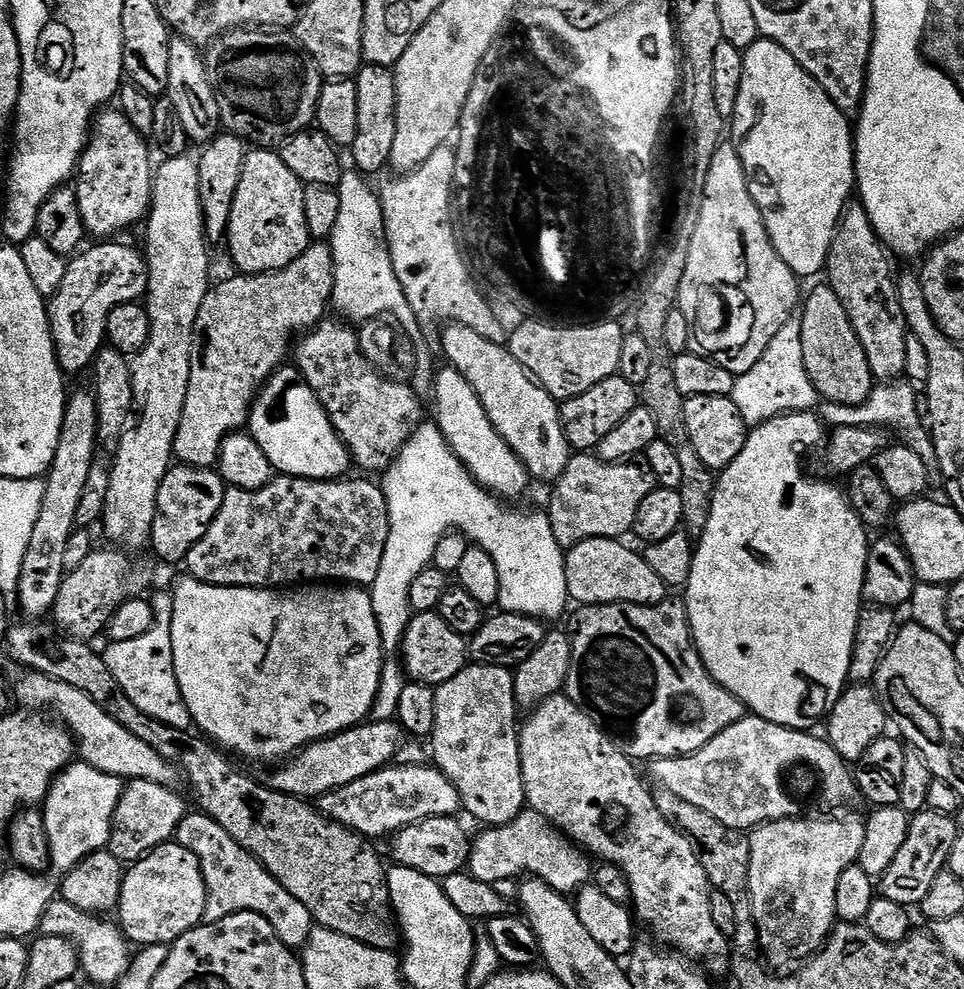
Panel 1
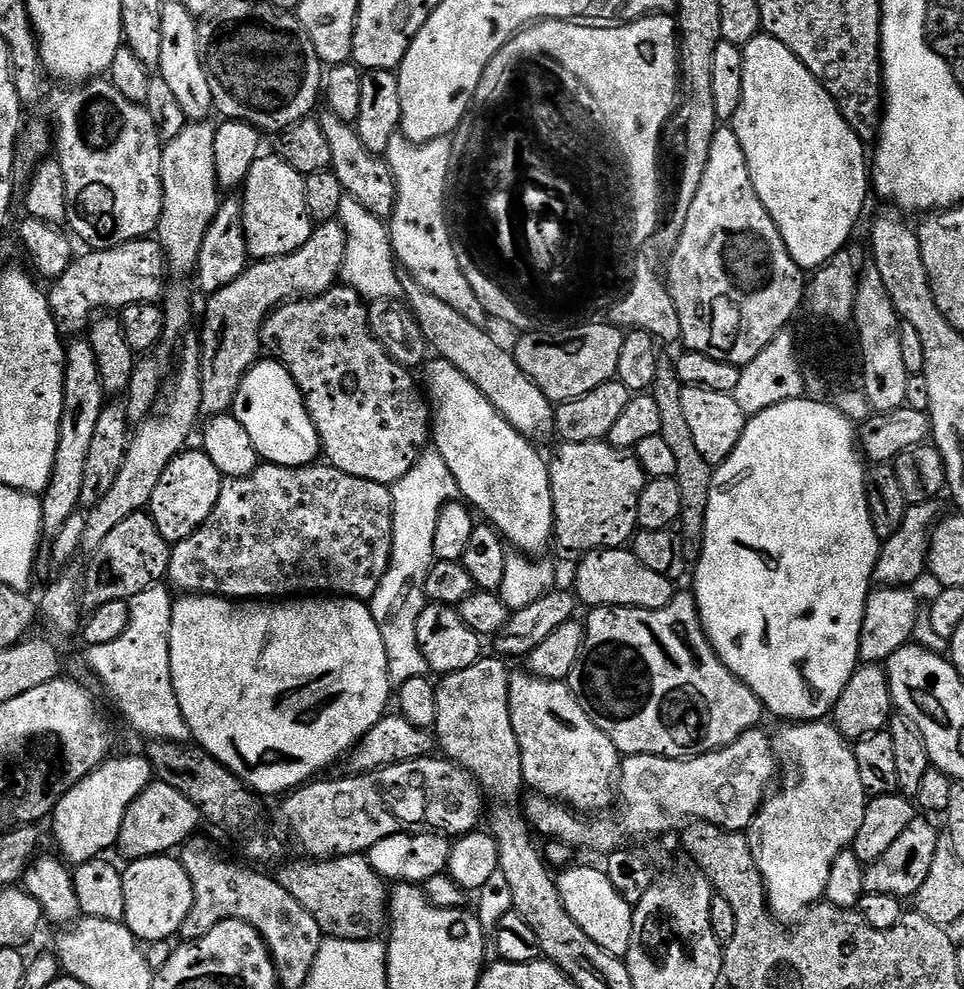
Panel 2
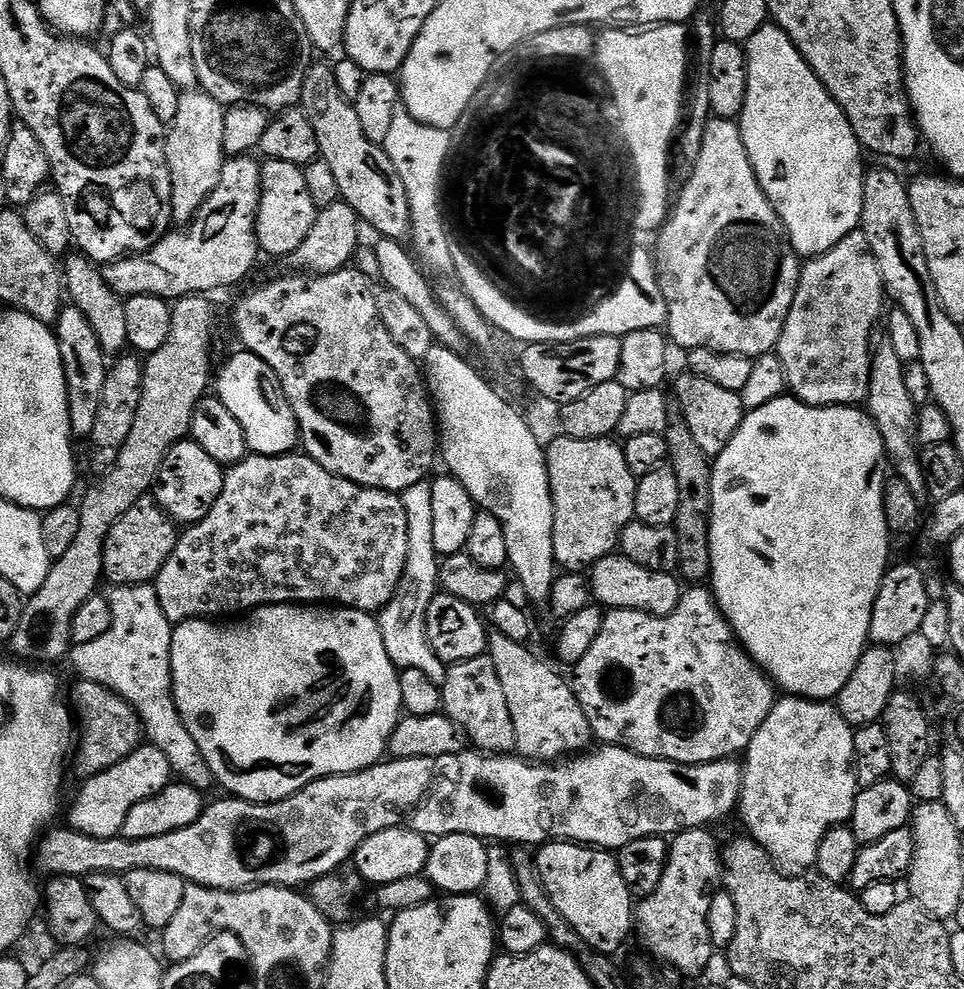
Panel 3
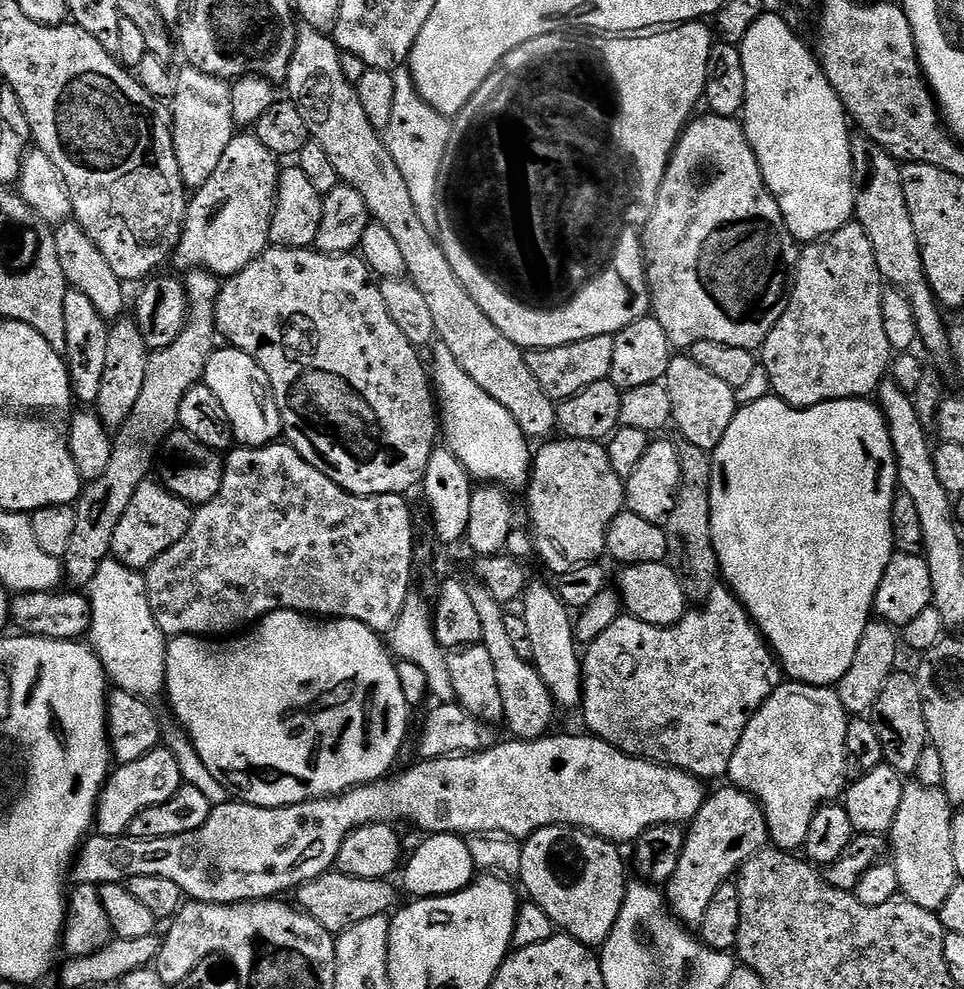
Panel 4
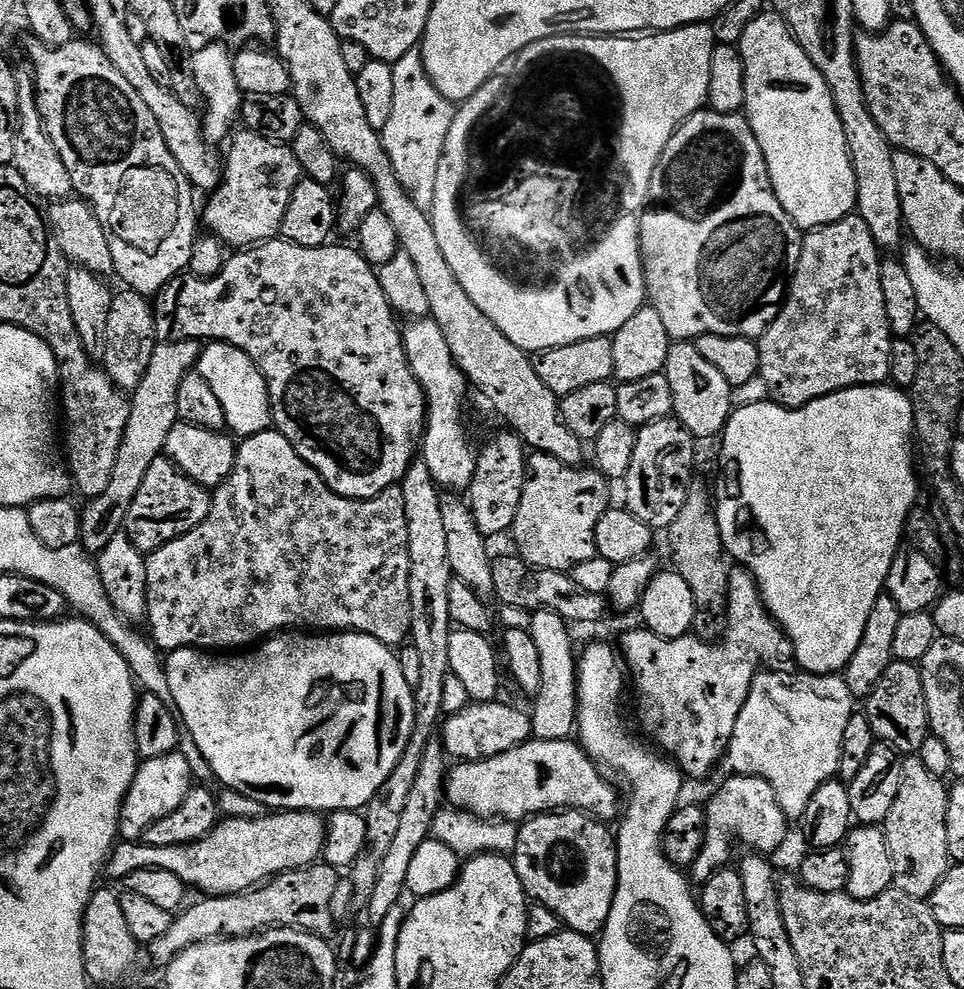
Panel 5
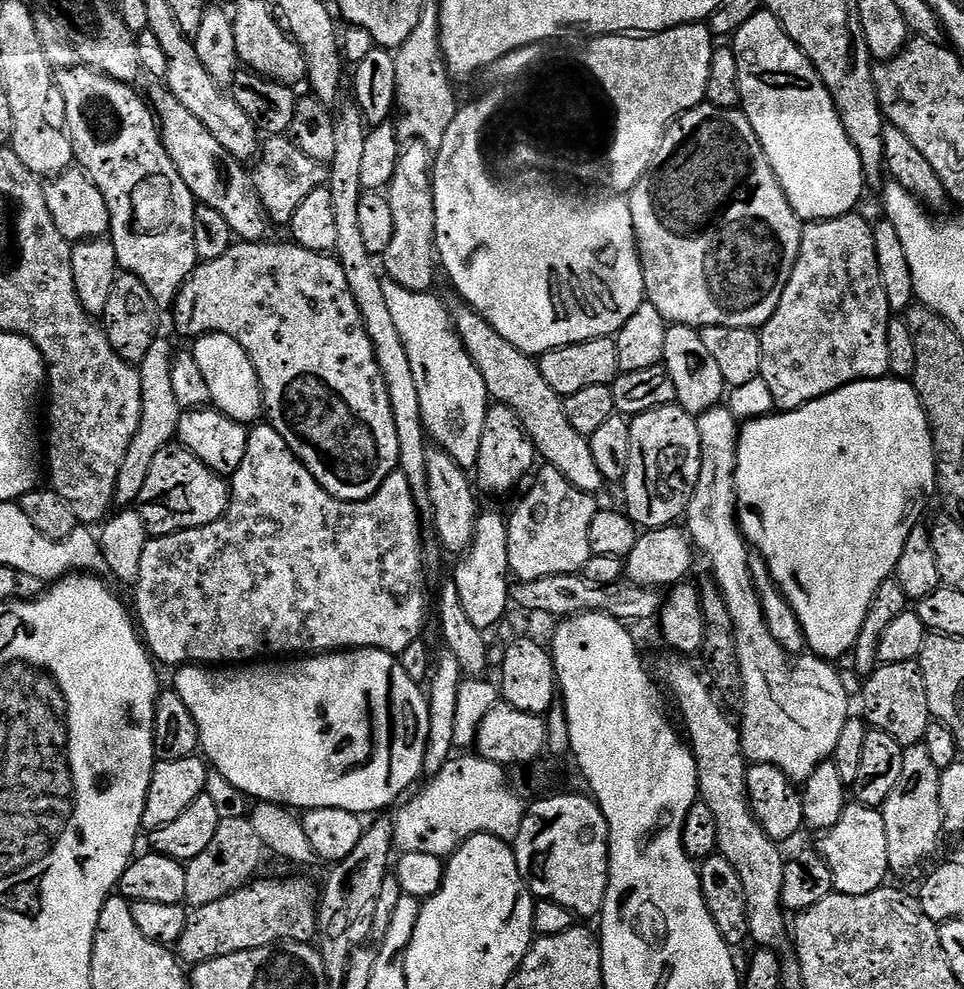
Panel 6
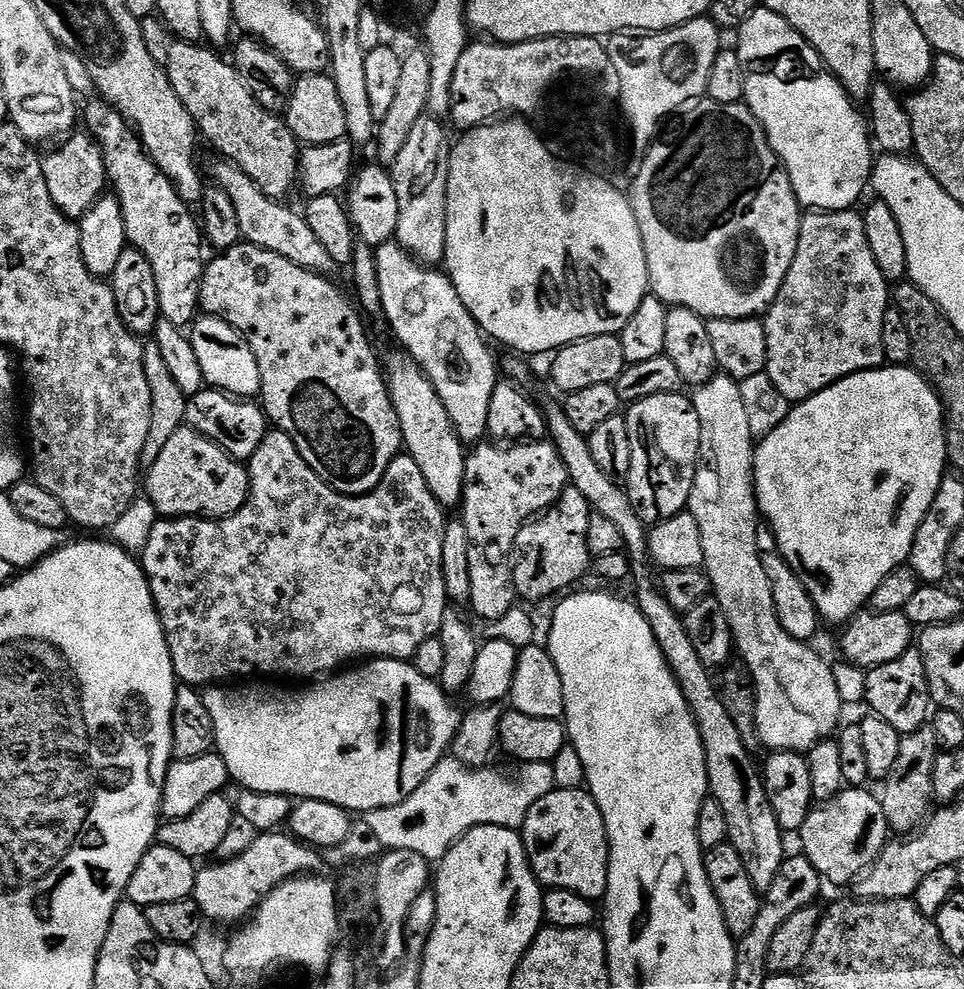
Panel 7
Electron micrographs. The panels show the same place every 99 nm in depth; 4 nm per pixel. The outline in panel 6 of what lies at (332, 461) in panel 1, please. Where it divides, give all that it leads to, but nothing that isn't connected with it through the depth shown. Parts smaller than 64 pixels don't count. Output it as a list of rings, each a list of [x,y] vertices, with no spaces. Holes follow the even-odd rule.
[[[209,332],[208,335],[199,337],[193,344],[196,345],[191,345],[191,354],[206,378],[210,398],[216,411],[234,418],[234,422],[239,424],[255,425],[262,416],[264,394],[260,390],[260,379],[246,350],[242,350],[242,346],[234,342],[234,338],[217,332]]]

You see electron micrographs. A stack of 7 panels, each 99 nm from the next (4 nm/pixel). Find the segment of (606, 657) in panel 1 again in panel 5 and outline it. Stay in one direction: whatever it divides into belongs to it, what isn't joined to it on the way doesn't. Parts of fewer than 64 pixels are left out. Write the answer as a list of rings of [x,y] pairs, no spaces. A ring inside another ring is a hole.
[[[743,566],[733,567],[730,574],[728,634],[722,642],[699,640],[694,634],[667,640],[647,630],[628,632],[624,636],[622,660],[631,687],[633,684],[640,695],[640,716],[644,719],[645,730],[652,735],[651,743],[665,757],[671,758],[685,777],[693,776],[696,780],[710,775],[716,763],[725,759],[734,726],[738,726],[738,714],[742,714],[742,706],[746,706],[756,675],[765,666],[775,666],[785,672],[794,672],[798,668],[794,646],[769,614],[754,574]]]

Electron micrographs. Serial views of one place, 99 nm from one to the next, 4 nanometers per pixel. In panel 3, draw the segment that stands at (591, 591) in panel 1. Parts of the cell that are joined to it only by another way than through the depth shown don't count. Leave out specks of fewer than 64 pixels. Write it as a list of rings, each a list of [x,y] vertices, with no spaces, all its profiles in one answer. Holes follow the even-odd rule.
[[[619,554],[607,556],[593,564],[590,583],[593,601],[605,609],[633,608],[639,612],[649,612],[652,616],[670,614],[678,606],[682,591],[681,581],[673,573],[646,570],[646,566],[638,566],[638,562],[630,562],[630,558]]]

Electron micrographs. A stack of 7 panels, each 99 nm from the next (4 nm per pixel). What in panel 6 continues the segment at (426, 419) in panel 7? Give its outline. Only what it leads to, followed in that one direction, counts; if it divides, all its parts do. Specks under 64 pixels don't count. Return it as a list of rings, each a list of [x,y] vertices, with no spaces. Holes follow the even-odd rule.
[[[429,447],[426,454],[426,482],[430,490],[430,506],[432,514],[430,523],[436,527],[436,536],[440,544],[448,552],[467,553],[472,546],[472,540],[476,537],[476,508],[477,489],[474,487],[474,480],[462,466],[450,458],[441,448]]]

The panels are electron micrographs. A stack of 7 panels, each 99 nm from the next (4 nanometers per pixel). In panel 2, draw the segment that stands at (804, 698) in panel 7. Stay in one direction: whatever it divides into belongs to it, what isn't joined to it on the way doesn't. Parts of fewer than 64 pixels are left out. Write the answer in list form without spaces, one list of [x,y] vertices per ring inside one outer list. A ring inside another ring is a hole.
[[[809,720],[807,722],[788,722],[783,727],[784,729],[777,736],[773,735],[771,737],[771,742],[772,750],[776,753],[779,767],[782,769],[782,780],[784,776],[784,789],[776,793],[773,791],[760,805],[760,808],[756,811],[756,817],[752,819],[752,823],[746,829],[746,835],[750,850],[756,854],[758,870],[764,879],[764,889],[768,895],[768,909],[777,920],[789,922],[788,920],[796,919],[796,921],[799,921],[813,904],[821,903],[825,899],[826,882],[830,882],[830,866],[834,866],[834,858],[838,858],[840,852],[851,849],[854,838],[858,834],[858,826],[862,826],[862,814],[866,814],[866,806],[870,797],[862,786],[862,778],[858,775],[858,762],[853,745],[844,739],[835,723],[825,722],[824,720]]]

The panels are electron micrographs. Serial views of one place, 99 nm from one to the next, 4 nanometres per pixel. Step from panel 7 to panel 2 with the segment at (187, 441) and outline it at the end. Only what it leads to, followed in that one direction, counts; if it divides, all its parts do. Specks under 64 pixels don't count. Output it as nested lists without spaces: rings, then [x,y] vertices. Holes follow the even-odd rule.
[[[147,511],[135,512],[126,518],[126,522],[118,522],[109,536],[102,541],[96,552],[91,553],[88,569],[82,575],[82,604],[85,609],[91,610],[98,606],[106,606],[106,602],[119,600],[133,600],[142,590],[161,583],[168,575],[172,548],[158,534],[158,526],[154,526],[151,515]]]

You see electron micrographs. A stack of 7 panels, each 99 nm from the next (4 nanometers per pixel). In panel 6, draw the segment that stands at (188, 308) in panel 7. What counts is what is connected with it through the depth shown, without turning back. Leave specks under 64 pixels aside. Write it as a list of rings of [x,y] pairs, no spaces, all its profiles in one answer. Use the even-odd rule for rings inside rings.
[[[83,66],[63,69],[63,71],[59,73],[58,83],[60,86],[60,93],[64,99],[66,131],[72,143],[72,154],[75,163],[79,165],[83,171],[88,173],[89,178],[94,182],[94,186],[98,186],[98,190],[102,190],[102,198],[106,198],[106,206],[110,206],[110,222],[112,223],[110,239],[116,251],[116,257],[118,258],[121,269],[123,269],[125,273],[142,278],[142,282],[146,282],[146,290],[150,290],[150,294],[154,294],[154,302],[160,309],[171,309],[176,303],[176,295],[180,293],[180,287],[188,281],[190,274],[195,270],[198,263],[196,251],[194,250],[194,214],[196,213],[198,201],[190,194],[186,182],[182,182],[182,174],[178,174],[178,170],[174,166],[170,154],[166,154],[164,144],[160,141],[158,121],[151,107],[146,103],[145,97],[141,95],[141,93],[140,97],[139,94],[135,92],[137,90],[135,87],[124,84],[120,80],[115,80],[109,76],[103,76],[100,72],[95,72],[93,68],[85,68]]]

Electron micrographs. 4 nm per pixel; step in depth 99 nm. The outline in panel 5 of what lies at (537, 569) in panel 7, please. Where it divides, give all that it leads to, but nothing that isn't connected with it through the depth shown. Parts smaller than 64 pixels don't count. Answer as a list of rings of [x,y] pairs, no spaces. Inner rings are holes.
[[[532,452],[527,461],[528,473],[522,490],[522,506],[518,506],[518,518],[514,518],[510,529],[510,537],[516,543],[515,555],[523,558],[531,568],[571,573],[574,566],[590,562],[590,558],[597,556],[594,530],[598,526],[598,518],[602,518],[602,514],[606,514],[610,507],[610,481],[595,467],[563,464],[550,454]]]

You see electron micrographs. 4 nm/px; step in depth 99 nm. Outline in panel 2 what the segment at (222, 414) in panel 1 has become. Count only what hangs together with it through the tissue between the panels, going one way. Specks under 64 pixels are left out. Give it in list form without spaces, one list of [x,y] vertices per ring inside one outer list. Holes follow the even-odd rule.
[[[339,219],[328,220],[324,224],[316,224],[306,246],[294,250],[294,254],[249,263],[244,272],[230,282],[230,286],[222,286],[222,290],[207,297],[204,333],[198,336],[202,370],[200,411],[205,417],[219,416],[231,409],[242,378],[261,359],[260,332],[268,313],[275,312],[282,304],[321,296],[337,287],[345,254],[346,230]]]

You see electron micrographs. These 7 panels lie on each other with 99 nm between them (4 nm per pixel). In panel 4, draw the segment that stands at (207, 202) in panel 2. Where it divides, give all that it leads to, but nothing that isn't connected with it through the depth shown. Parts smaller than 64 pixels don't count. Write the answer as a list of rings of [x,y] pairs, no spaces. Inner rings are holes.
[[[184,66],[180,73],[177,71],[174,79],[175,92],[170,101],[174,154],[185,189],[195,190],[208,181],[210,174],[214,174],[218,162],[222,162],[222,154],[226,154],[226,146],[230,146],[232,137],[237,135],[232,89],[229,81],[220,80],[191,66]]]

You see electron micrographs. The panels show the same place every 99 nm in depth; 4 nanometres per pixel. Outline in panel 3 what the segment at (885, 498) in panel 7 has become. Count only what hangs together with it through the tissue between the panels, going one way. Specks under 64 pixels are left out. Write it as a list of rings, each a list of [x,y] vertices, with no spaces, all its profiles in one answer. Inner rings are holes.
[[[788,394],[778,397],[777,400],[770,401],[766,406],[751,409],[745,415],[744,421],[738,426],[734,438],[730,438],[726,450],[722,450],[722,454],[715,457],[712,466],[712,514],[708,517],[708,533],[710,534],[710,591],[716,598],[716,604],[720,607],[721,614],[727,618],[728,625],[731,626],[732,632],[736,635],[737,640],[739,640],[740,647],[752,657],[752,661],[764,671],[764,675],[772,681],[773,685],[781,693],[789,696],[798,696],[802,700],[835,701],[836,697],[840,695],[842,686],[846,686],[846,682],[850,682],[850,674],[854,674],[854,666],[858,666],[858,658],[862,658],[864,649],[869,647],[868,631],[870,630],[870,618],[874,610],[874,598],[878,598],[878,590],[882,586],[882,578],[890,567],[890,559],[888,560],[888,543],[890,543],[890,537],[888,535],[884,510],[884,482],[886,479],[884,468],[886,469],[886,453],[884,443],[882,442],[882,434],[878,434],[878,430],[874,426],[874,422],[868,417],[867,411],[861,410],[856,406],[849,406],[847,408],[811,408],[808,404],[802,404],[799,400]]]

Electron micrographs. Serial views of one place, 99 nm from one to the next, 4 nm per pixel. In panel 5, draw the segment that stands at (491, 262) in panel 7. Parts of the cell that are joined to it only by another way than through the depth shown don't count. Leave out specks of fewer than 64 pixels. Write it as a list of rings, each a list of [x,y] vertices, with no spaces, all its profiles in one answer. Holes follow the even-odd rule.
[[[495,75],[456,108],[454,122],[450,122],[450,134],[446,134],[446,146],[442,146],[442,158],[438,161],[438,174],[434,178],[434,202],[430,209],[434,235],[438,238],[442,255],[446,257],[450,270],[454,270],[454,278],[462,282],[462,290],[470,294],[474,306],[478,306],[478,310],[482,310],[482,314],[486,314],[486,318],[490,318],[490,322],[494,322],[494,326],[498,326],[498,330],[502,330],[502,334],[506,334],[506,338],[510,338],[510,342],[514,342],[514,346],[518,346],[523,352],[539,354],[548,348],[566,346],[570,342],[582,342],[586,338],[611,337],[613,332],[618,331],[627,320],[634,318],[634,314],[638,314],[638,310],[646,304],[644,267],[640,261],[640,222],[635,215],[624,215],[614,222],[610,237],[596,252],[593,252],[592,256],[571,264],[571,267],[560,276],[559,283],[542,293],[517,291],[507,281],[501,280],[500,276],[488,267],[487,261],[484,261],[484,257],[476,251],[475,245],[468,240],[464,228],[460,226],[460,219],[456,216],[453,204],[465,172],[465,136],[476,116],[483,112],[484,108],[488,108],[492,100],[496,99],[498,92],[500,92],[500,80]]]

